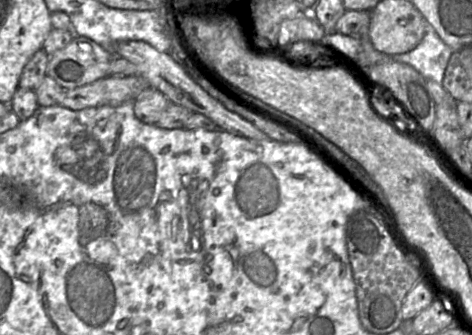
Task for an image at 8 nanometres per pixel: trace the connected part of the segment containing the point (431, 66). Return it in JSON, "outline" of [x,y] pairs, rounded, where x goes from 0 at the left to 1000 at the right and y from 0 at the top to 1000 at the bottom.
{"outline":[[[907,72],[907,90],[896,116],[875,149],[833,164],[828,176],[873,197],[903,239],[917,239],[928,251],[936,251],[960,155]]]}

